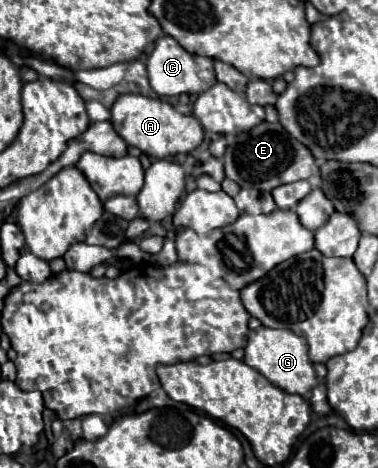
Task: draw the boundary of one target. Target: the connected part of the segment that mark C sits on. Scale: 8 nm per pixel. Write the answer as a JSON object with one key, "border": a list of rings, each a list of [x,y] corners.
{"border":[[[162,35],[150,57],[148,57],[148,79],[152,89],[158,95],[180,95],[180,93],[202,93],[214,85],[217,80],[214,72],[214,66],[210,57],[200,57],[196,53],[186,51],[174,37]]]}

